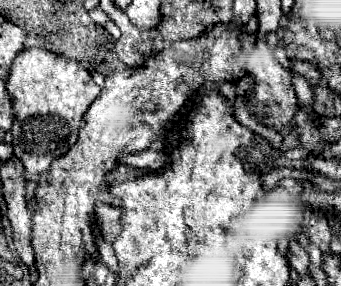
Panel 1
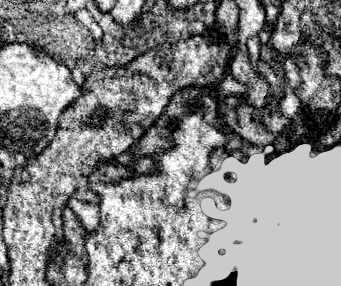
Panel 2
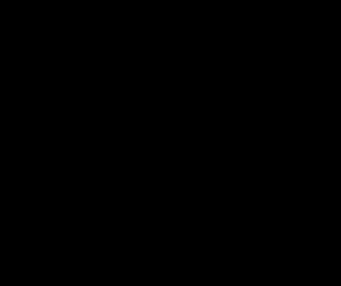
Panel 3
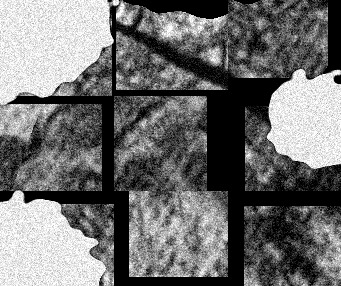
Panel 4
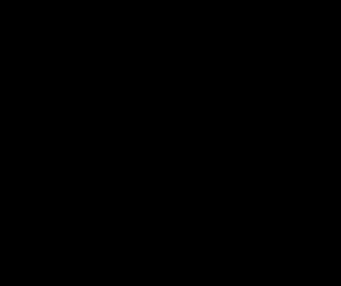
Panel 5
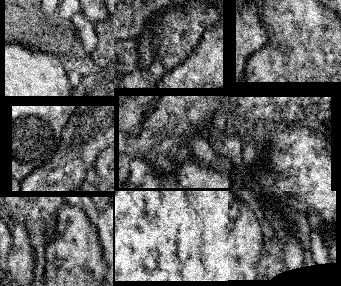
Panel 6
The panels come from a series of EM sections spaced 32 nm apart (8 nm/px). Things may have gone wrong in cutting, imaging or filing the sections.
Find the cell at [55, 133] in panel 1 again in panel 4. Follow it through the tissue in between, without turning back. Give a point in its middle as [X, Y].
[10, 122]

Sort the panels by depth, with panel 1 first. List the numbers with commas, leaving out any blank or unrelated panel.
1, 2, 4, 6

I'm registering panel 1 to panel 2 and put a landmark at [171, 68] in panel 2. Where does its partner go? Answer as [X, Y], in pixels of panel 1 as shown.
[189, 65]

